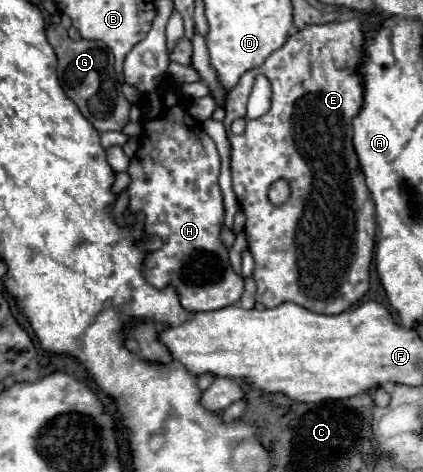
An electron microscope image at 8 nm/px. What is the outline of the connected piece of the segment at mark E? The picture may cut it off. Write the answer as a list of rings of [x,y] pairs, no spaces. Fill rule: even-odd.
[[[356,17],[326,25],[306,25],[290,35],[284,47],[274,51],[260,67],[246,71],[226,97],[224,127],[232,145],[232,187],[246,215],[244,231],[250,243],[248,249],[256,261],[256,301],[264,307],[276,307],[292,301],[314,313],[338,315],[354,307],[368,291],[368,269],[374,257],[376,215],[374,201],[362,179],[352,147],[352,119],[362,107],[362,85],[360,77],[356,75],[356,69],[364,59],[364,37],[360,29],[362,21],[364,19]],[[256,75],[268,77],[272,85],[272,107],[266,115],[248,119],[242,135],[234,135],[230,133],[230,123],[246,115],[246,103]],[[276,179],[286,179],[292,187],[290,199],[280,207],[274,207],[268,201],[268,187]]]

